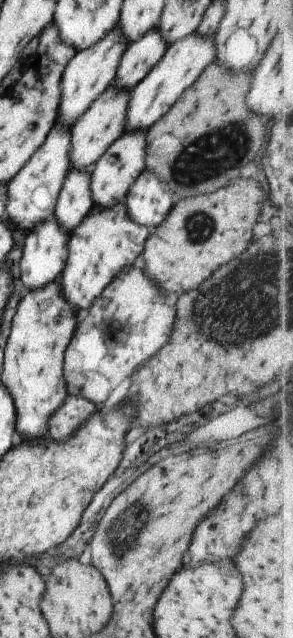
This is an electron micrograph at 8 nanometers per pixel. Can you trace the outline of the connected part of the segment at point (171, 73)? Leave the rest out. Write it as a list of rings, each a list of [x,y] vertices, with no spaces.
[[[193,31],[181,40],[171,43],[165,49],[163,56],[155,66],[130,90],[129,100],[126,106],[125,131],[136,131],[141,129],[145,132],[155,121],[158,121],[181,96],[183,90],[193,84],[193,81],[201,74],[201,71],[209,64],[215,62],[216,46],[214,45],[214,34],[205,36]]]

